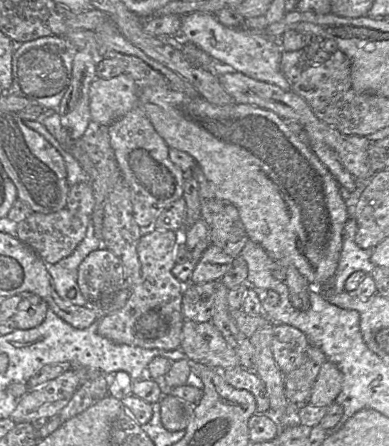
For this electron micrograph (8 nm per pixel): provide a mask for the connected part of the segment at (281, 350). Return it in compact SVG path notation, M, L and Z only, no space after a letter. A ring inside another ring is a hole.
M274 324L271 349L274 360L284 375L297 369L305 361L309 345L306 334L298 328Z

